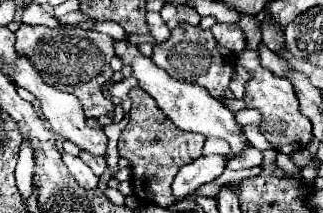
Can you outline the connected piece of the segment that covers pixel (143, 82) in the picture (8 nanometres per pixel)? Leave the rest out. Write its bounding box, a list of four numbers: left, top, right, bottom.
[115,40,249,156]

